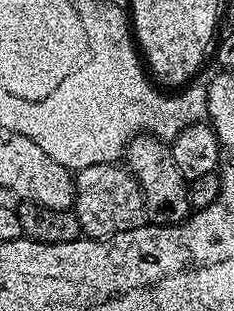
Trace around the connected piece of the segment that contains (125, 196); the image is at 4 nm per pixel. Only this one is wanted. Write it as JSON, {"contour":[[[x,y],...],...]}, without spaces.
{"contour":[[[118,163],[93,165],[77,170],[72,212],[76,215],[83,234],[90,239],[110,237],[113,233],[135,229],[148,221],[140,183],[129,169]]]}

